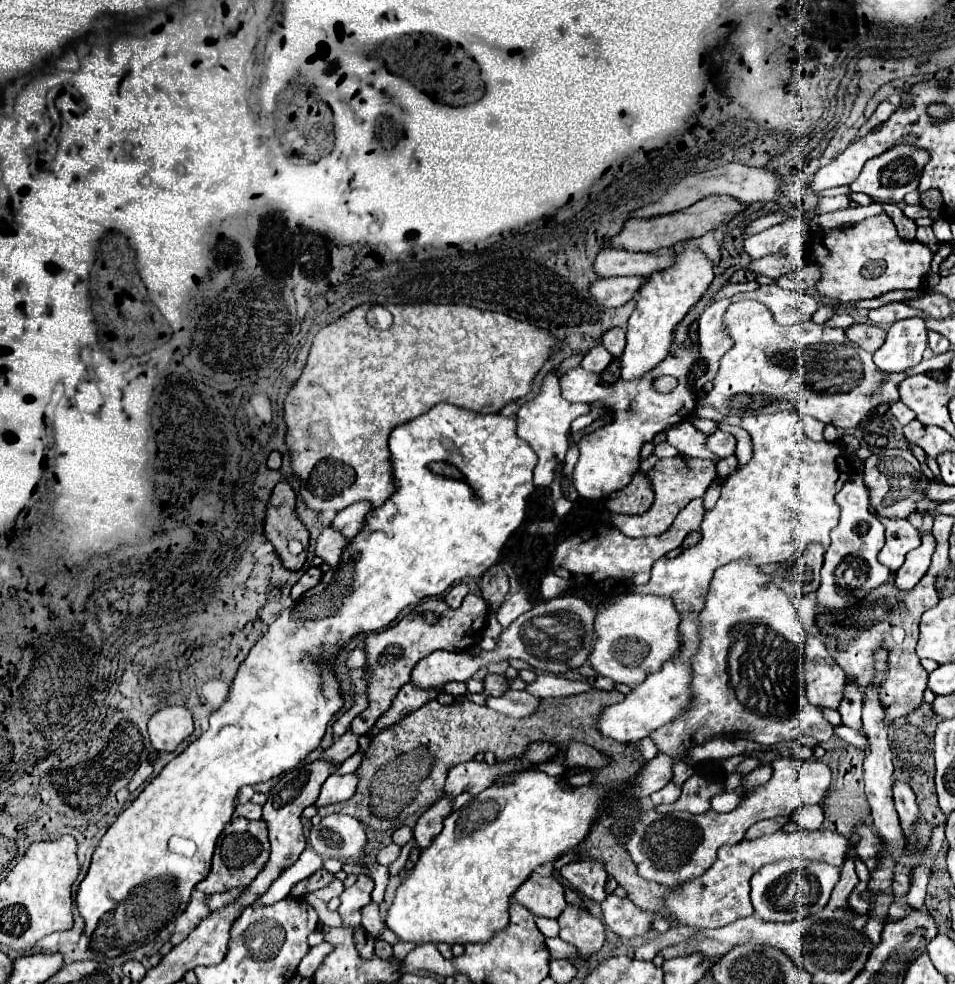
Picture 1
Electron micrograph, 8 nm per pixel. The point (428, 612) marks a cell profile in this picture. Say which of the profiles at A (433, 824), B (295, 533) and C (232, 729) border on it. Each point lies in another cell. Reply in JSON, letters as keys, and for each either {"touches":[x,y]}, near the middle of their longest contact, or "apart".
{"A":"apart","B":"apart","C":{"touches":[429,597]}}

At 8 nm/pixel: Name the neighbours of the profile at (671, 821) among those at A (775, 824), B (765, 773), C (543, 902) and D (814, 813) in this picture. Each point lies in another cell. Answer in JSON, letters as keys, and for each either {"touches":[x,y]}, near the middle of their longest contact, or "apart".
{"A":{"touches":[766,819]},"B":{"touches":[764,782]},"C":"apart","D":{"touches":[803,806]}}

